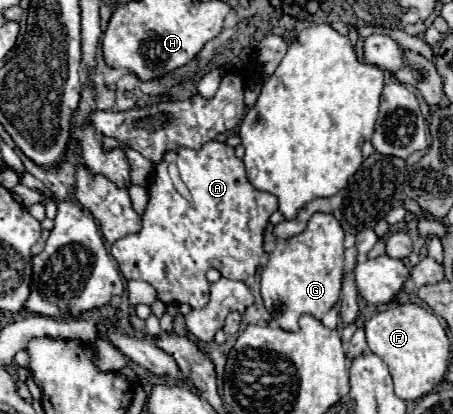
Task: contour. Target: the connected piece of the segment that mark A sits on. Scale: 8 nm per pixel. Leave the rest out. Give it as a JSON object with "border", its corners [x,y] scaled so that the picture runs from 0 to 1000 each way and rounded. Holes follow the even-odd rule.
{"border":[[[464,341],[442,360],[411,360],[393,355],[384,365],[371,365],[353,394],[336,394],[340,432],[327,452],[331,481],[322,495],[322,510],[313,519],[313,553],[296,568],[278,568],[274,577],[260,577],[243,611],[260,630],[265,659],[278,674],[309,674],[331,684],[349,703],[349,722],[358,732],[415,732],[419,742],[455,742],[464,722],[464,684],[455,679],[459,650],[481,650],[490,669],[543,679],[552,664],[565,659],[565,650],[578,640],[587,606],[583,606],[583,558],[596,539],[596,519],[614,510],[614,481],[600,466],[570,461],[556,452],[556,442],[543,428],[539,389],[521,379],[517,355],[481,341]],[[371,389],[393,399],[393,418],[402,442],[415,457],[415,476],[397,471],[384,452],[375,423],[371,423]]]}

